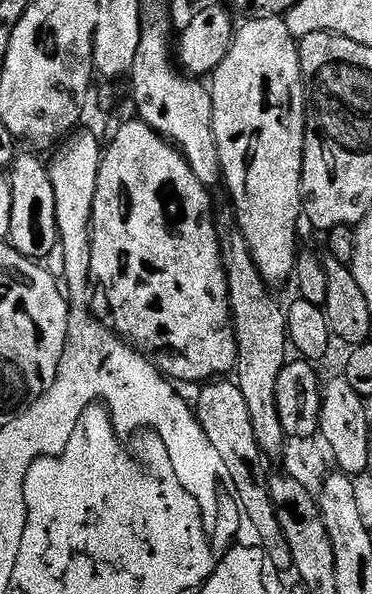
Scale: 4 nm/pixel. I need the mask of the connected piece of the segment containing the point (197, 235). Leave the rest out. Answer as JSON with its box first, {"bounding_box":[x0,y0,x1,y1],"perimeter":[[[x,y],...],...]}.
{"bounding_box":[91,120,237,383],"perimeter":[[[133,120],[126,125],[116,126],[117,134],[113,142],[103,149],[99,179],[93,204],[93,223],[91,226],[91,271],[92,284],[101,288],[105,301],[109,304],[109,313],[113,316],[112,328],[122,341],[129,342],[137,352],[141,353],[160,373],[174,383],[180,381],[201,381],[209,383],[214,379],[224,378],[234,372],[237,364],[237,336],[233,330],[233,314],[229,312],[229,288],[225,274],[225,259],[221,251],[221,233],[213,222],[213,201],[209,198],[210,190],[199,179],[195,179],[195,171],[187,163],[187,159],[171,142],[160,137],[150,125]]]}

